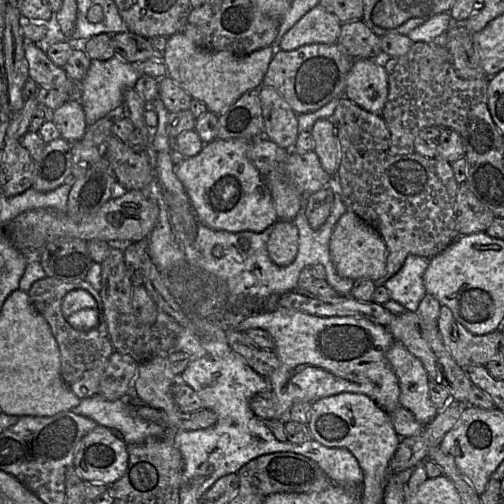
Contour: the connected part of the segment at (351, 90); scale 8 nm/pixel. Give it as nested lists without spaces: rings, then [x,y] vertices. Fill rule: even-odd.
[[[354,59],[346,76],[344,96],[381,115],[387,101],[388,78],[382,60]]]

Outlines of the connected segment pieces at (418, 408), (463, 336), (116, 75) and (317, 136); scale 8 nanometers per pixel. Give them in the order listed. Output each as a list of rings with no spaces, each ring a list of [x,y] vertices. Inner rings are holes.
[[[395,341],[386,357],[399,382],[400,405],[411,411],[420,424],[429,424],[438,410],[430,399],[429,376],[422,362],[399,341]]]
[[[441,305],[437,326],[444,345],[465,371],[470,366],[486,366],[500,349],[501,330],[485,335],[472,334],[456,321],[447,306]]]
[[[115,56],[109,60],[91,60],[90,68],[82,81],[74,81],[80,89],[80,102],[82,104],[85,119],[88,126],[93,125],[108,113],[123,110],[123,93],[125,90],[135,88],[142,73],[138,64],[132,64]]]
[[[330,119],[317,120],[311,134],[314,140],[314,150],[324,170],[336,178],[340,164],[340,151],[336,138],[335,126]]]

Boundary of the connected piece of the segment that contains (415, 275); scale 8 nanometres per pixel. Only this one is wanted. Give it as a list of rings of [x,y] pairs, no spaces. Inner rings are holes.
[[[408,255],[401,269],[383,284],[390,293],[390,299],[400,303],[408,311],[417,311],[427,294],[423,274],[429,261],[429,258]]]

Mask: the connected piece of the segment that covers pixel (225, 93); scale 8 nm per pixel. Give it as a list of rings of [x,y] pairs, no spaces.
[[[184,32],[167,38],[163,62],[168,76],[193,99],[204,103],[217,116],[226,110],[245,92],[259,89],[277,48],[273,45],[248,55],[236,55],[228,51],[213,51],[196,45]]]

